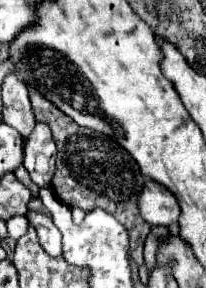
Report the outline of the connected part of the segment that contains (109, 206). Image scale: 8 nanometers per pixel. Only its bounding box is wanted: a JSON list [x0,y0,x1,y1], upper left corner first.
[30,88,150,266]

